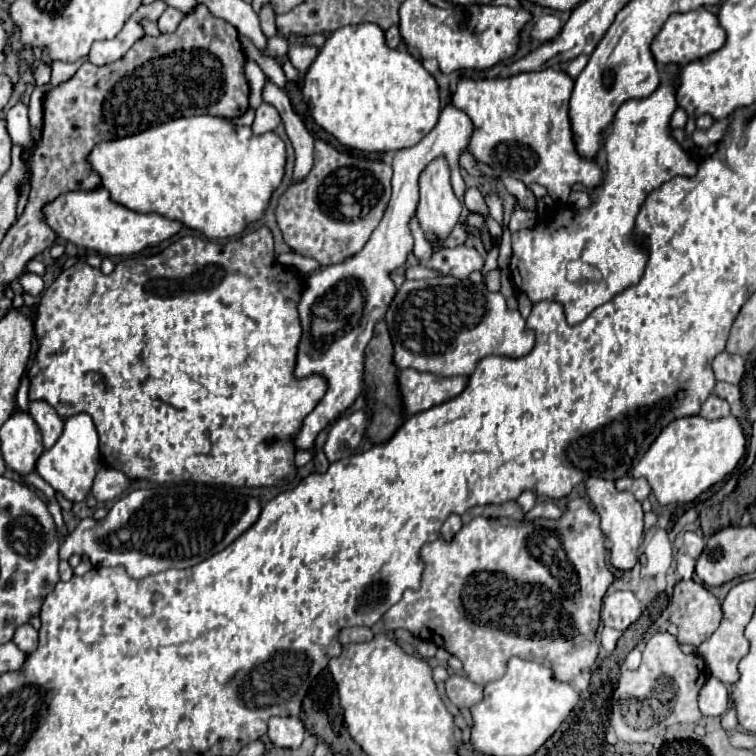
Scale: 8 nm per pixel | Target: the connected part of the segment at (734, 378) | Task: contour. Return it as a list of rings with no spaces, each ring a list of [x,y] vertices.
[[[719,353],[713,361],[713,371],[717,381],[727,381],[733,385],[739,385],[743,373],[745,373],[745,359],[741,355],[731,353]]]

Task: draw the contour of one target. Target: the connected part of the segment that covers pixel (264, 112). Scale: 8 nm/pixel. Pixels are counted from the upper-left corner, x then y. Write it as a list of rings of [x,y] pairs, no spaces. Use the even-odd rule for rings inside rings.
[[[263,103],[257,109],[255,123],[251,127],[253,127],[255,135],[261,135],[261,133],[267,133],[267,131],[273,131],[279,123],[281,123],[281,117],[279,117],[277,109],[273,105],[269,105],[269,103]]]

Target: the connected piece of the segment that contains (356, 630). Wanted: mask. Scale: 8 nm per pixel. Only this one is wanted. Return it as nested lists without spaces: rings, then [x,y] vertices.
[[[351,627],[351,629],[343,629],[341,635],[339,635],[339,641],[345,645],[345,643],[365,643],[365,641],[371,641],[375,635],[371,629],[367,627]]]

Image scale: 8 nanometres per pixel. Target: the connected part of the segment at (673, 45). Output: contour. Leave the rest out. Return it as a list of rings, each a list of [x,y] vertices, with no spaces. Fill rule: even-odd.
[[[695,9],[689,13],[677,13],[667,19],[663,29],[657,33],[651,51],[657,63],[663,65],[687,65],[697,59],[705,59],[707,55],[719,51],[725,45],[725,29],[719,25],[715,13],[707,9]]]

